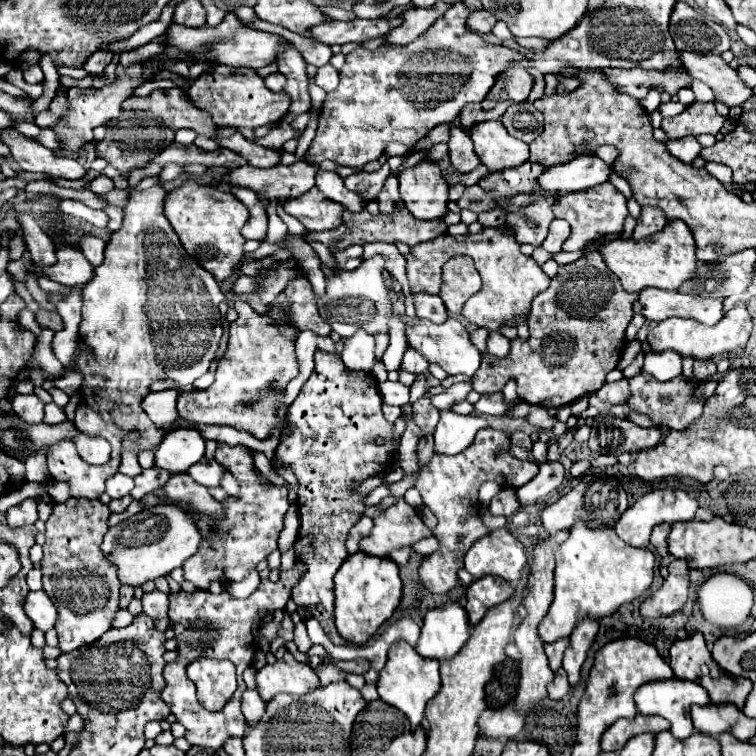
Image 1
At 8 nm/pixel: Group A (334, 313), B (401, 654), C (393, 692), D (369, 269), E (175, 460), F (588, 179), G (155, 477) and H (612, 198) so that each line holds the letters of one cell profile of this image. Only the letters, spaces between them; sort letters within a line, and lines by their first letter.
A D
B C
E
F
G
H

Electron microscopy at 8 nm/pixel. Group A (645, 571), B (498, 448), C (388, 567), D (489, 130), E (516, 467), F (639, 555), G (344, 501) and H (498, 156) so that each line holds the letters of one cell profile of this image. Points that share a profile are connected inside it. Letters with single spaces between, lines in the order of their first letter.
A F
B E
C
D H
G

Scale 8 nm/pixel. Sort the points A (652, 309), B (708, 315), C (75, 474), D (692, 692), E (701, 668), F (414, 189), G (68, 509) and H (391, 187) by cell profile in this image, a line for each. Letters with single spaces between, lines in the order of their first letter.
A B
C
D
E
F
G
H

